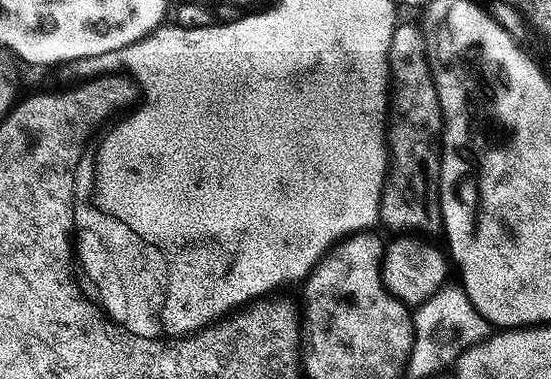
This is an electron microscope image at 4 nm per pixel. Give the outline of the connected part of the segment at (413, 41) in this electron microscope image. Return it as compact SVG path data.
M410 22L395 25L392 44L388 48L390 84L392 93L388 107L386 140L390 165L382 189L380 212L381 225L394 232L417 232L430 236L442 225L442 209L438 199L438 177L442 155L442 109L426 57L426 35L421 25Z

